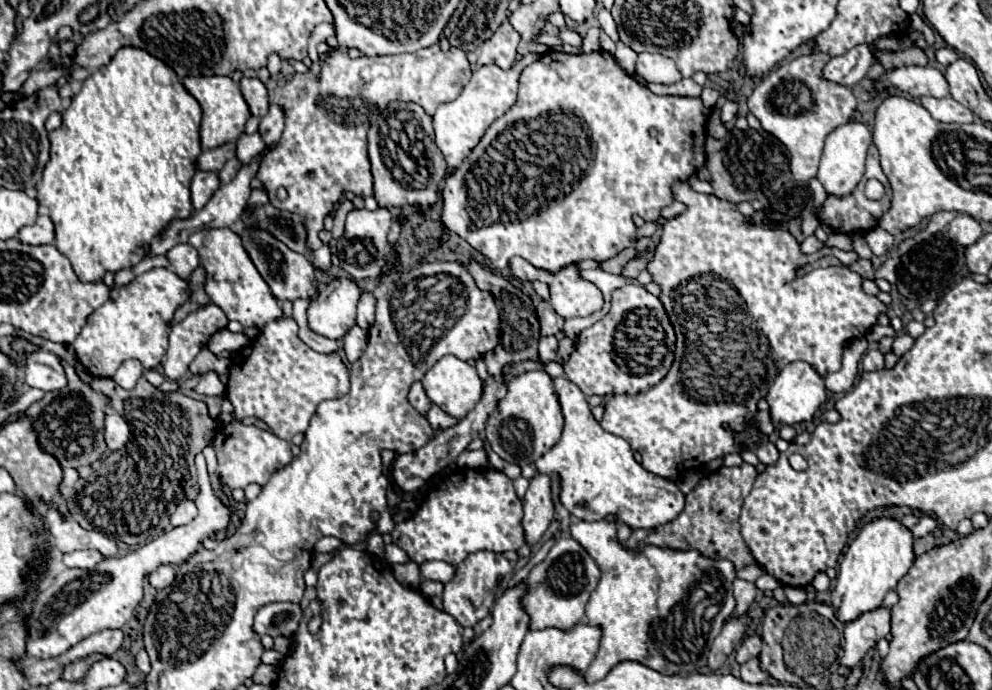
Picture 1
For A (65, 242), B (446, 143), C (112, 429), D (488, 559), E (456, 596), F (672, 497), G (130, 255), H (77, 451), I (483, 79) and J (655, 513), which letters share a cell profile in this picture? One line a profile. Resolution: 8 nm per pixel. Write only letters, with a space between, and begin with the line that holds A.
A G
B I
C
D E
F J
H

